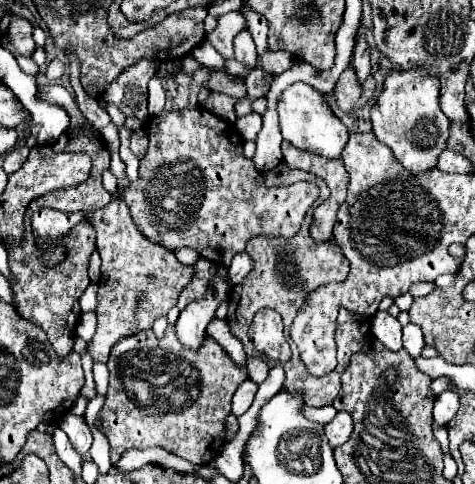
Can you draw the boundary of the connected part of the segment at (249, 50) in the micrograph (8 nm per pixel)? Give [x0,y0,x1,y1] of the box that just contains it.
[234,30,258,68]

